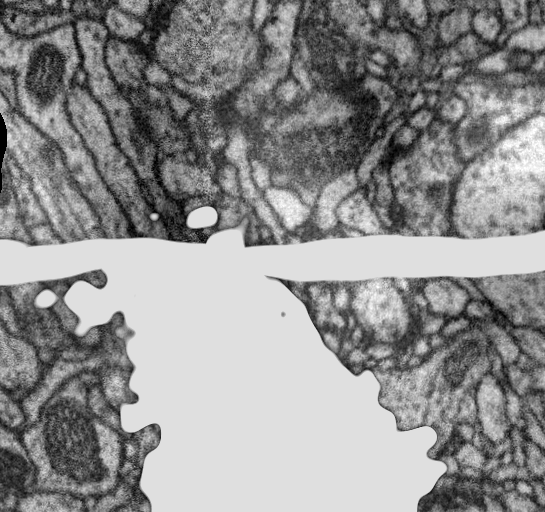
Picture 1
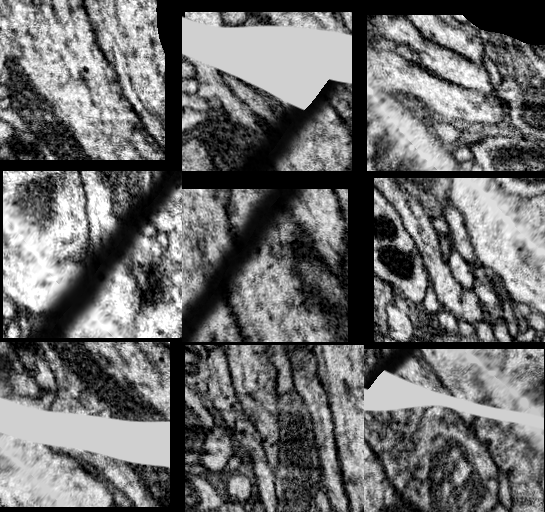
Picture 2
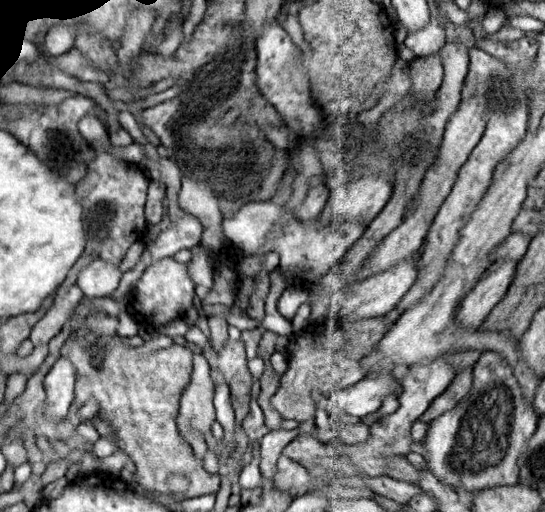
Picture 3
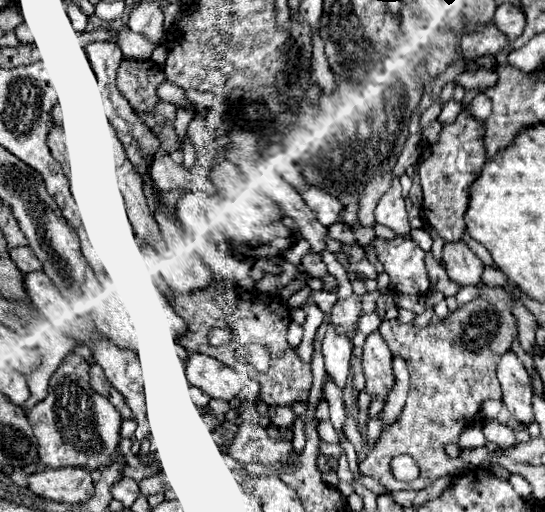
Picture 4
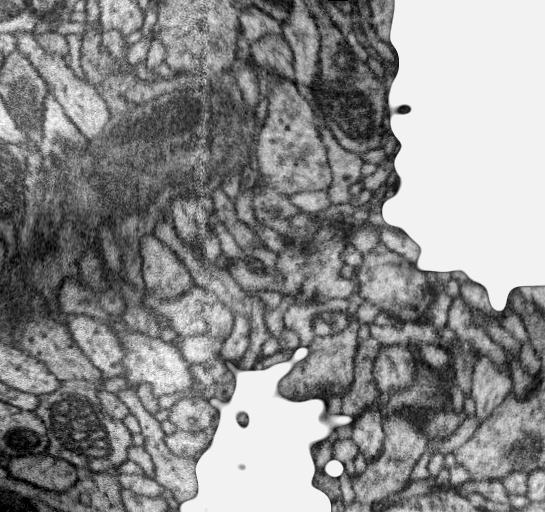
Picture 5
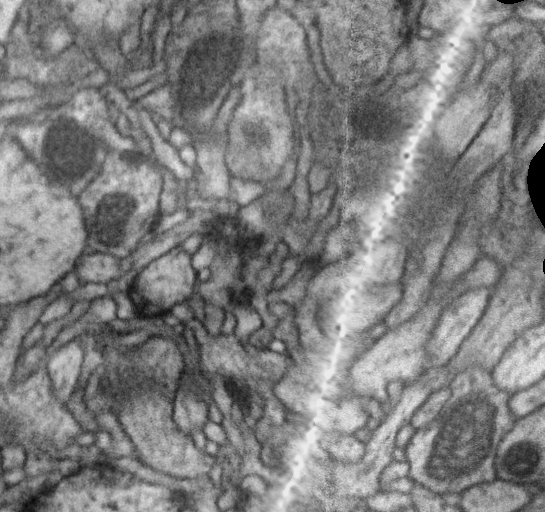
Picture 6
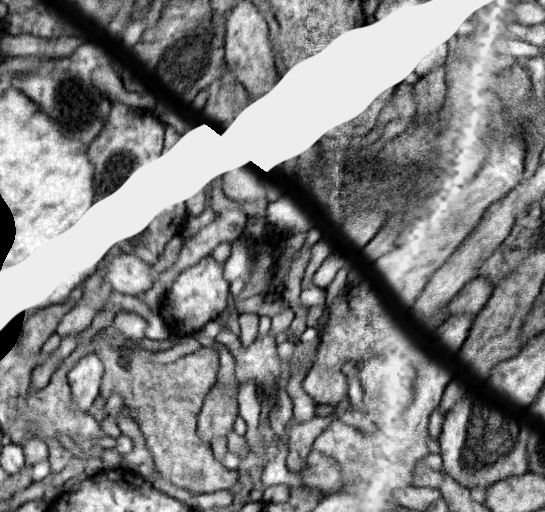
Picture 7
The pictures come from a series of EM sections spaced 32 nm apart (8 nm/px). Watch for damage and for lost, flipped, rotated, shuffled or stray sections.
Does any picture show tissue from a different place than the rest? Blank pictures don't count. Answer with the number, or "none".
2

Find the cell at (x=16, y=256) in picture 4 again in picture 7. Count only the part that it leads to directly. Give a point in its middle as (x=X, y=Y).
(x=473, y=297)

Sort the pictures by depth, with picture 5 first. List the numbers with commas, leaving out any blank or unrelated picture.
5, 6, 7, 3, 1, 4

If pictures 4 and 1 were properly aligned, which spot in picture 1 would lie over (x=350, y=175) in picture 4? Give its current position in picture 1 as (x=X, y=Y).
(x=309, y=178)

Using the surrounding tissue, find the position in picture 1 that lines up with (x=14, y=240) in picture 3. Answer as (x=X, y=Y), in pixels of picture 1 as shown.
(x=527, y=222)

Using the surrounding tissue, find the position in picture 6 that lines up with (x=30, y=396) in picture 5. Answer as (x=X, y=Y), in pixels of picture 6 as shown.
(x=518, y=396)

